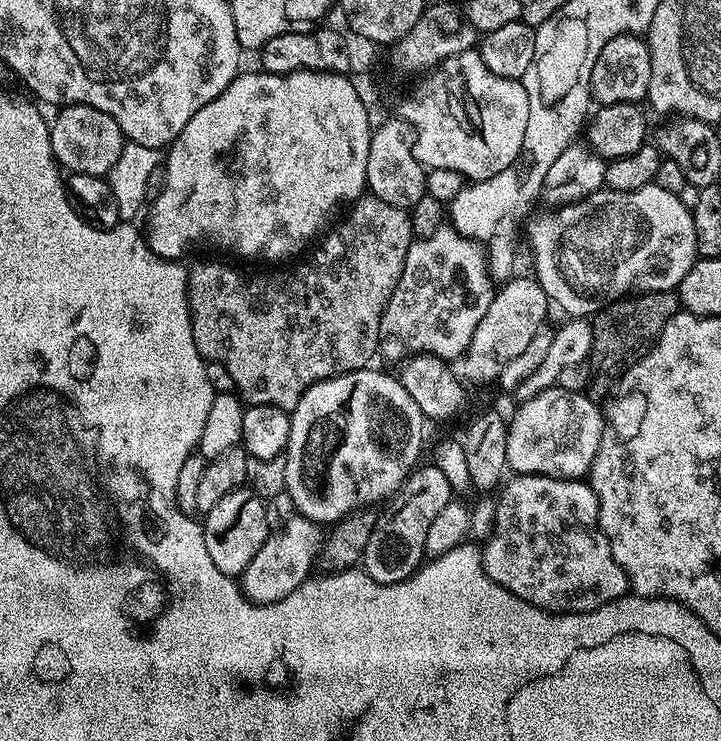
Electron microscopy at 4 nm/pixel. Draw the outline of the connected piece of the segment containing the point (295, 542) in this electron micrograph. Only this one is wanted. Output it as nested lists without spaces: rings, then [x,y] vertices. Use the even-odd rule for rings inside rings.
[[[293,514],[284,527],[273,531],[267,542],[250,562],[242,577],[242,591],[253,604],[278,604],[286,593],[293,592],[299,584],[313,575],[316,557],[320,555],[322,528],[306,517]]]

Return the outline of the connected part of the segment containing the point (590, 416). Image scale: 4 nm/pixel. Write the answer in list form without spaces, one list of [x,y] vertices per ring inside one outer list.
[[[553,386],[536,397],[523,401],[521,407],[507,421],[506,458],[508,468],[516,474],[535,474],[557,478],[584,478],[591,473],[592,463],[600,449],[600,441],[606,432],[606,421],[598,407],[584,392],[571,392]]]

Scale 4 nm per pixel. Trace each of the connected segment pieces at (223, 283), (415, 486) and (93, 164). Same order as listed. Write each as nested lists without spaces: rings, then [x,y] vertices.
[[[371,194],[361,196],[347,209],[347,212],[348,217],[328,237],[325,235],[311,249],[312,257],[305,264],[293,263],[291,266],[281,267],[284,268],[281,272],[256,272],[253,276],[247,276],[246,273],[239,272],[238,269],[231,268],[228,264],[196,264],[188,268],[188,312],[192,315],[192,337],[196,343],[196,349],[205,361],[213,360],[226,366],[230,378],[234,378],[236,392],[245,405],[265,404],[291,410],[298,406],[302,394],[310,386],[347,372],[357,372],[373,363],[372,355],[375,357],[380,347],[382,314],[386,310],[390,294],[394,294],[394,286],[398,286],[398,278],[404,269],[406,254],[414,239],[411,218],[405,209],[392,206],[389,202],[382,202],[380,198]]]
[[[435,466],[424,467],[417,467],[413,471],[400,491],[387,501],[388,509],[376,517],[376,525],[366,543],[362,559],[362,570],[374,582],[400,584],[421,567],[426,560],[424,543],[430,524],[448,504],[453,503],[454,493],[450,482],[446,482],[446,474]]]
[[[66,104],[57,112],[60,113],[51,117],[48,130],[57,164],[69,173],[107,177],[126,141],[118,122],[114,122],[110,114],[89,104]]]

